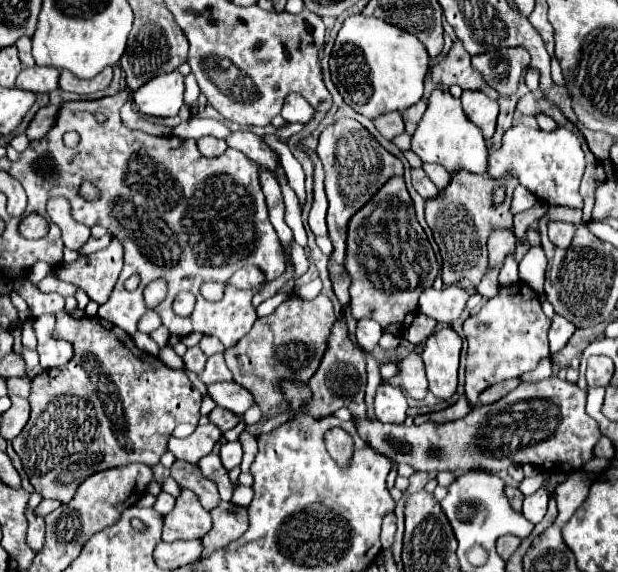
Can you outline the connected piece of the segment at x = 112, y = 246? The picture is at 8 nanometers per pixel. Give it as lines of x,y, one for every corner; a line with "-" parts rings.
112,238
112,242
104,250
98,250
98,252
94,252
90,256
80,256
74,262
58,262
54,266
54,272
56,272
56,276
60,280
70,282
70,284
82,288
94,302
104,304
108,300
108,296
110,296
110,292
112,292
118,276
120,276
120,270
122,270
122,254
124,252
122,252
120,240

